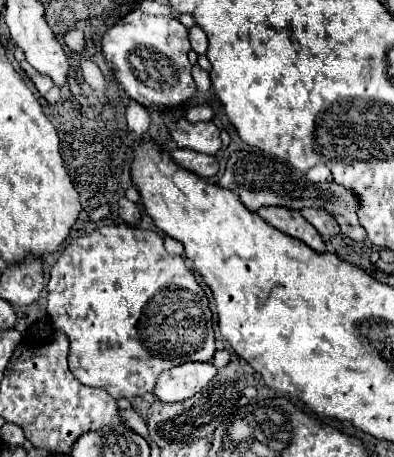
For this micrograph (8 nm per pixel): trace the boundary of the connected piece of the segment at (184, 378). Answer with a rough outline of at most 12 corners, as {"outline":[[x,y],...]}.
{"outline":[[186,362],[162,372],[154,394],[180,402],[214,376],[210,362]]}

